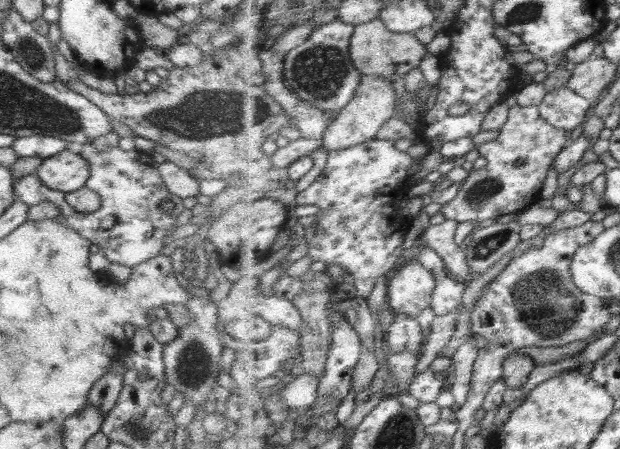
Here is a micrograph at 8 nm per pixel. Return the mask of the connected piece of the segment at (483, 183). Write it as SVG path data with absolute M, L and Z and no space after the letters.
M518 104L511 110L508 122L500 130L500 136L496 140L478 147L472 137L444 143L441 154L445 159L462 157L478 150L488 160L488 165L472 171L461 184L457 197L445 204L440 212L446 219L458 223L478 224L485 220L496 220L506 214L520 214L533 207L543 196L542 190L557 157L575 141L578 133L550 124L541 115L539 106Z

